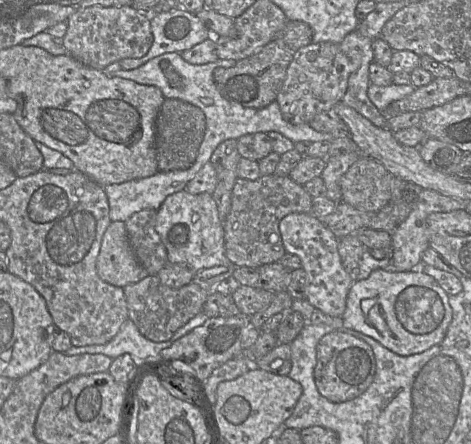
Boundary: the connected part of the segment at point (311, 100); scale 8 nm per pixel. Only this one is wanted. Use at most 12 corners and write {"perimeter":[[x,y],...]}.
{"perimeter":[[339,44],[294,53],[276,99],[310,124],[343,100],[353,64]]}

